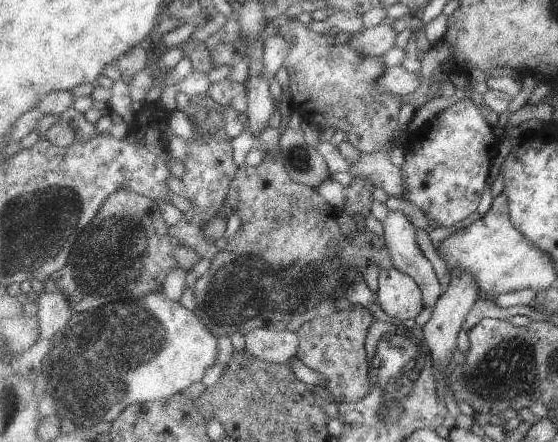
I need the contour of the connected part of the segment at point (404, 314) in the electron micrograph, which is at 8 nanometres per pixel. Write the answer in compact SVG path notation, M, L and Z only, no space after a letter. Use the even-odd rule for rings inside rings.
M399 268L381 271L378 291L382 309L395 319L412 323L426 307L420 283Z

